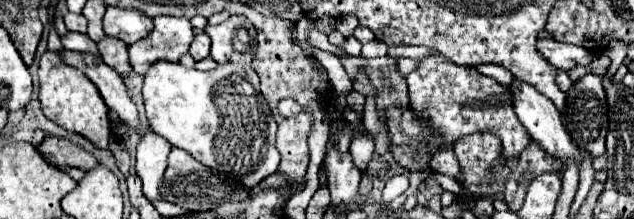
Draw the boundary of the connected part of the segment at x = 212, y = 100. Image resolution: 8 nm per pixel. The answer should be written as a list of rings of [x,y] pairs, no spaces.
[[[157,60],[143,76],[143,100],[147,120],[155,134],[163,136],[171,146],[187,150],[201,164],[221,174],[229,174],[245,188],[257,186],[263,178],[271,176],[277,170],[279,164],[275,148],[277,124],[265,98],[259,92],[259,78],[251,66],[225,64],[209,72],[199,72],[195,68],[185,68],[181,62]]]

